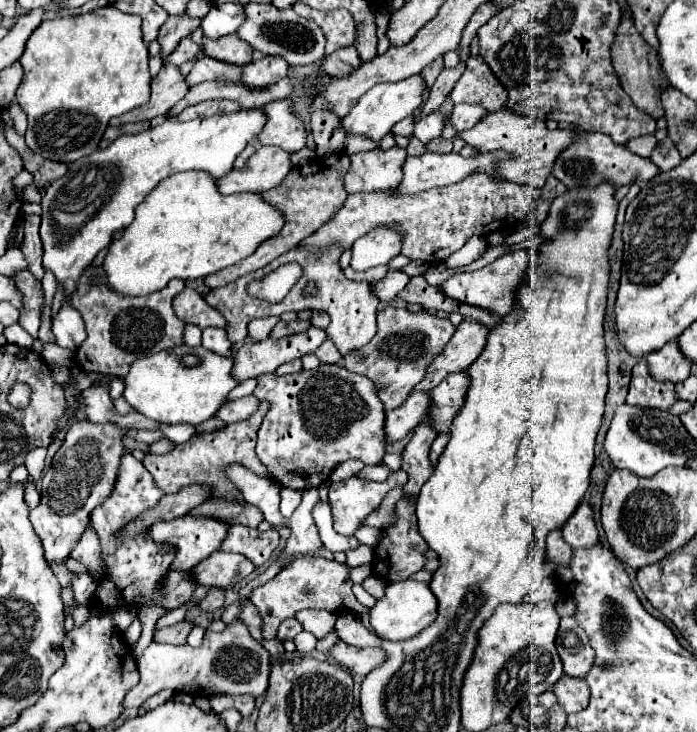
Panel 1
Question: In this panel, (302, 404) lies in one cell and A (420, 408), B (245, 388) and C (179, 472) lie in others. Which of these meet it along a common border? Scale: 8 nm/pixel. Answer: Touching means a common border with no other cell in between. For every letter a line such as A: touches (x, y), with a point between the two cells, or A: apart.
A: touches (384, 428)
B: touches (256, 385)
C: touches (257, 438)

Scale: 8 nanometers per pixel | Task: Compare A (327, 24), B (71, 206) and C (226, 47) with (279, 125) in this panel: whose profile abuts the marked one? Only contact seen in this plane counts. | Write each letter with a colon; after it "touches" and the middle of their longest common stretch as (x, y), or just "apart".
A: apart
B: touches (265, 123)
C: apart

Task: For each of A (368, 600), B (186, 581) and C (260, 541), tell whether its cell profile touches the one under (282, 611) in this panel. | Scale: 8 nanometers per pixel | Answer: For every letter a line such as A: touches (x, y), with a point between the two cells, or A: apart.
A: touches (358, 599)
B: apart
C: apart

